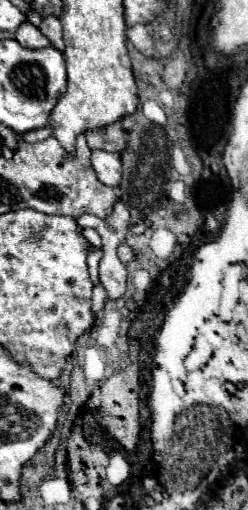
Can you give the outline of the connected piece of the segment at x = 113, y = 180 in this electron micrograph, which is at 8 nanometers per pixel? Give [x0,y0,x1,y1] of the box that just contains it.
[92,151,122,187]

